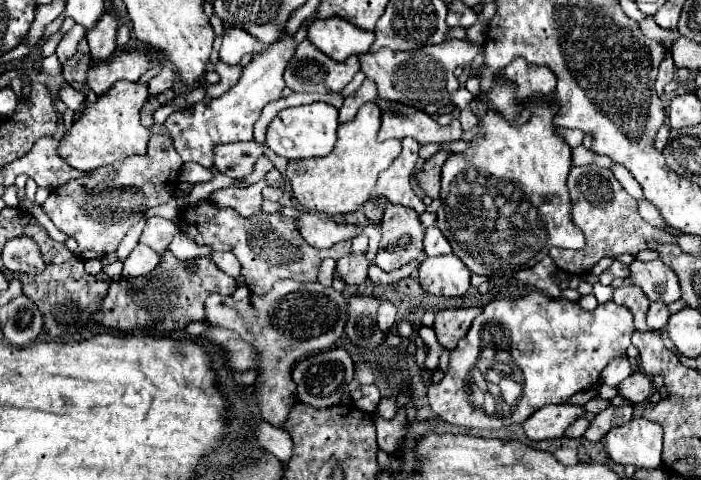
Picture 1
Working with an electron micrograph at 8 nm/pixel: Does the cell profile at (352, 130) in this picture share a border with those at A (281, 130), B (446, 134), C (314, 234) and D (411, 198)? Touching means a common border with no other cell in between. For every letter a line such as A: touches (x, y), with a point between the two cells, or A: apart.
A: touches (323, 155)
B: touches (380, 125)
C: touches (319, 212)
D: touches (387, 167)

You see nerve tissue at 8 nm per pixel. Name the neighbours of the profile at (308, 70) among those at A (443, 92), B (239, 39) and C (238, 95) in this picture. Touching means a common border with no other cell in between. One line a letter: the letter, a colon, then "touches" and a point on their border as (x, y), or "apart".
A: touches (358, 61)
B: apart
C: touches (286, 65)

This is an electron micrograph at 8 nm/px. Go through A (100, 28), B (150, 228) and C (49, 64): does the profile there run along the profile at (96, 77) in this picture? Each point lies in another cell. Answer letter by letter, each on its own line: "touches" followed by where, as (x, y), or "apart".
A: touches (104, 59)
B: apart
C: apart

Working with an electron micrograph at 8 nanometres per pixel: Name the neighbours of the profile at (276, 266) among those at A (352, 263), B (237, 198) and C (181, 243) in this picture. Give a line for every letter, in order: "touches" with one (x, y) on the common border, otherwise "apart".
A: touches (343, 255)
B: touches (234, 209)
C: touches (195, 241)

